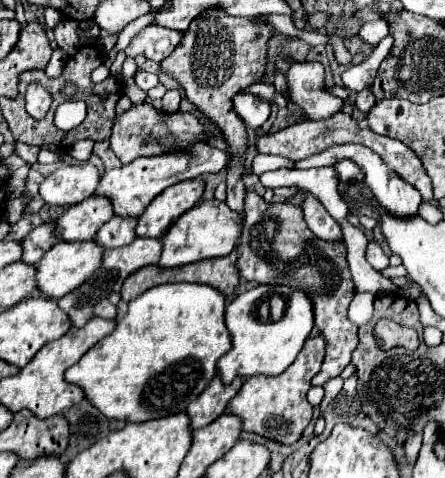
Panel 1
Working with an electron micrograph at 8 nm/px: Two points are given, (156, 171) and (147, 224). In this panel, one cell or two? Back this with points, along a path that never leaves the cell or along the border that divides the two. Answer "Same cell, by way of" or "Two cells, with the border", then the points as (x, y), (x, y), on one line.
Two cells, with the border (137, 218), (168, 187), (199, 178)

